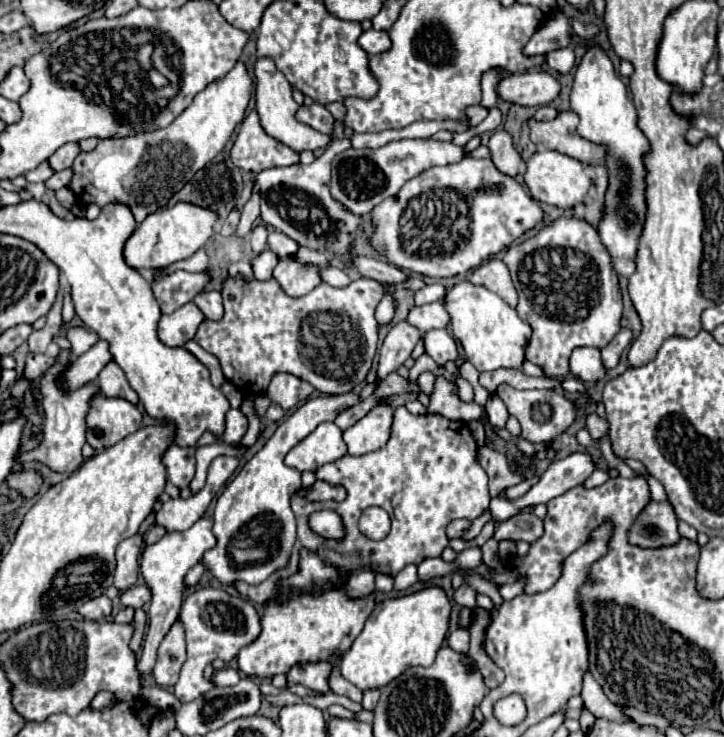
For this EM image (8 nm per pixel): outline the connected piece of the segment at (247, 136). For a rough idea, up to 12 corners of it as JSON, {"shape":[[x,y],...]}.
{"shape":[[251,110],[239,126],[231,160],[259,172],[291,166],[299,154],[271,138]]}

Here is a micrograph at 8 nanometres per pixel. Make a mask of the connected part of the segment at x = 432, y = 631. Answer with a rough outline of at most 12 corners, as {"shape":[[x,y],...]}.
{"shape":[[453,600],[379,602],[339,666],[361,690],[431,666]]}

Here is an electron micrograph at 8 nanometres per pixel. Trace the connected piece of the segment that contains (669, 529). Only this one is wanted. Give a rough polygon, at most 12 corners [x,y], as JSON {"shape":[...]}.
{"shape":[[653,500],[639,514],[629,540],[643,548],[675,544],[671,504]]}

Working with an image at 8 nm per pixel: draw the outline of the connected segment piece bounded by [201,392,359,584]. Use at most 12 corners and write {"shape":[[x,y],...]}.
{"shape":[[359,398],[307,400],[217,500],[201,560],[225,584],[261,584],[295,544],[283,458]]}

